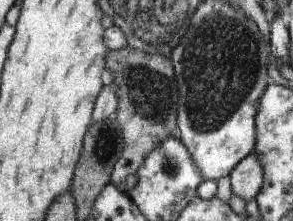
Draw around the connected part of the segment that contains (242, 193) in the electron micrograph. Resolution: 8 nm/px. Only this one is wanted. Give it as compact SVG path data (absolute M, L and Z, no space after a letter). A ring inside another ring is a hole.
M255 152L238 163L230 179L232 189L238 197L246 202L258 197L265 185L265 169Z

